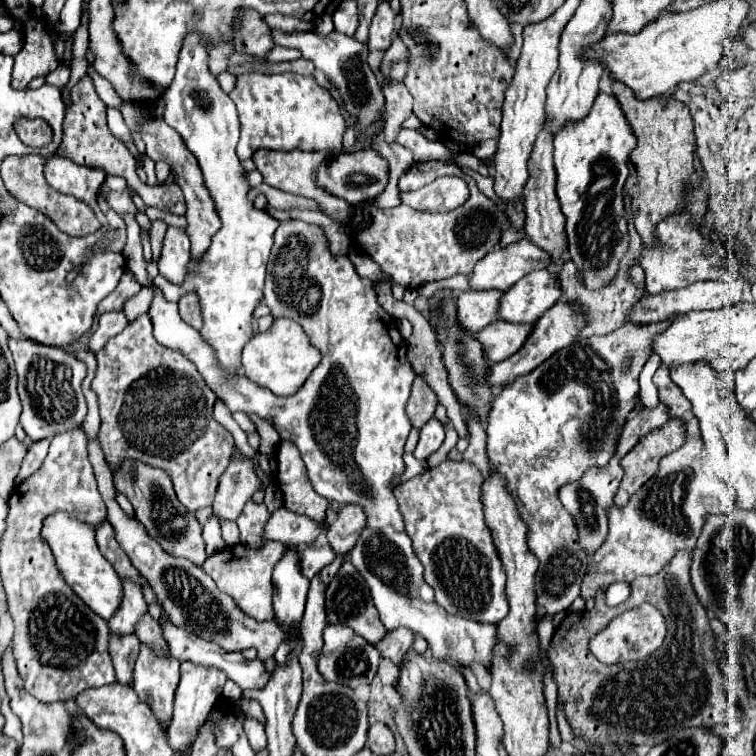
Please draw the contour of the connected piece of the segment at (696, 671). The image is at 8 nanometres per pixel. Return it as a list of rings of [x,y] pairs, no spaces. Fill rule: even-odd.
[[[679,551],[675,557],[663,567],[663,581],[661,575],[647,575],[637,577],[631,581],[631,595],[625,603],[617,607],[607,607],[603,603],[603,591],[595,597],[595,607],[591,611],[569,613],[561,625],[555,629],[555,635],[549,645],[549,661],[555,667],[555,681],[559,687],[559,701],[563,701],[563,709],[567,721],[573,729],[579,729],[591,743],[601,745],[621,745],[621,743],[635,743],[635,745],[657,745],[665,741],[673,733],[685,727],[713,727],[719,723],[727,723],[727,699],[723,689],[723,675],[719,673],[719,659],[715,653],[715,635],[709,627],[707,613],[699,603],[691,579],[689,579],[689,553]],[[639,603],[651,603],[661,609],[667,621],[667,637],[661,649],[651,653],[649,657],[629,663],[629,667],[609,667],[597,661],[597,657],[589,651],[589,641],[599,629],[605,629],[609,619],[615,619],[623,611],[637,607]]]

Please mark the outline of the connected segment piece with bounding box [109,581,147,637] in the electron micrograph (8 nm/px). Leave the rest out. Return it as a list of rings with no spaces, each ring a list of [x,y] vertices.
[[[123,581],[125,597],[121,603],[121,609],[109,619],[109,629],[113,635],[133,635],[135,625],[143,619],[143,613],[147,613],[147,603],[143,599],[143,593],[139,585],[131,581]]]

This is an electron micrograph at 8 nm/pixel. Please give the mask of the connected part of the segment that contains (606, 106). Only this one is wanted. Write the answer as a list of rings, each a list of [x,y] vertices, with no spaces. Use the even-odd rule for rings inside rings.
[[[599,93],[591,113],[579,121],[579,125],[571,125],[571,129],[563,129],[563,133],[555,135],[555,171],[557,171],[557,197],[561,203],[561,211],[567,219],[567,245],[571,259],[575,261],[581,279],[589,289],[597,289],[607,285],[619,267],[629,243],[627,221],[623,209],[623,183],[629,175],[627,157],[635,149],[635,135],[631,131],[629,121],[613,95]]]

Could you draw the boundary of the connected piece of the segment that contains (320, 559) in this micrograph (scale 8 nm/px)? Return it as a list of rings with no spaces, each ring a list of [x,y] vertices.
[[[307,545],[301,551],[301,571],[305,577],[315,577],[315,573],[319,573],[321,569],[325,569],[329,563],[333,563],[335,559],[335,551],[331,549],[331,545]]]

